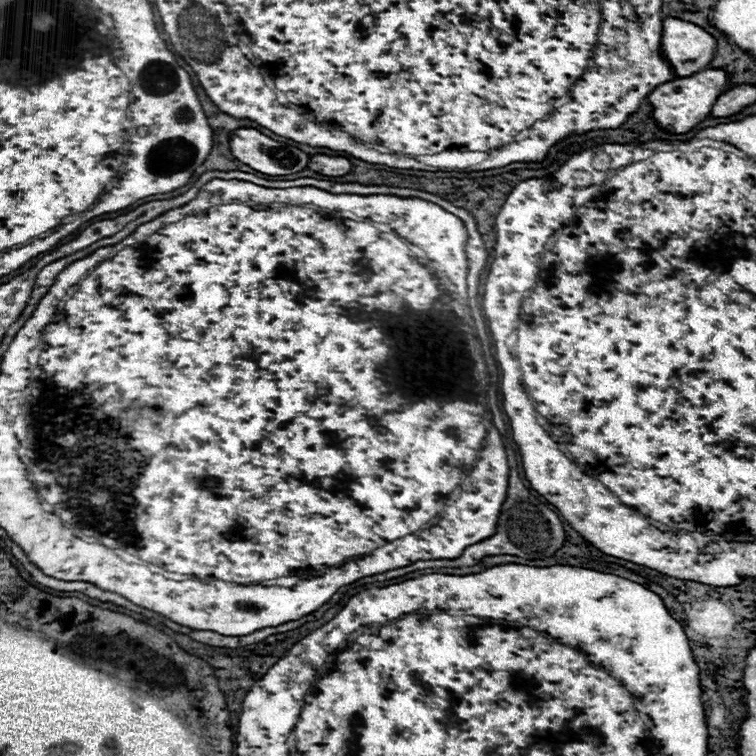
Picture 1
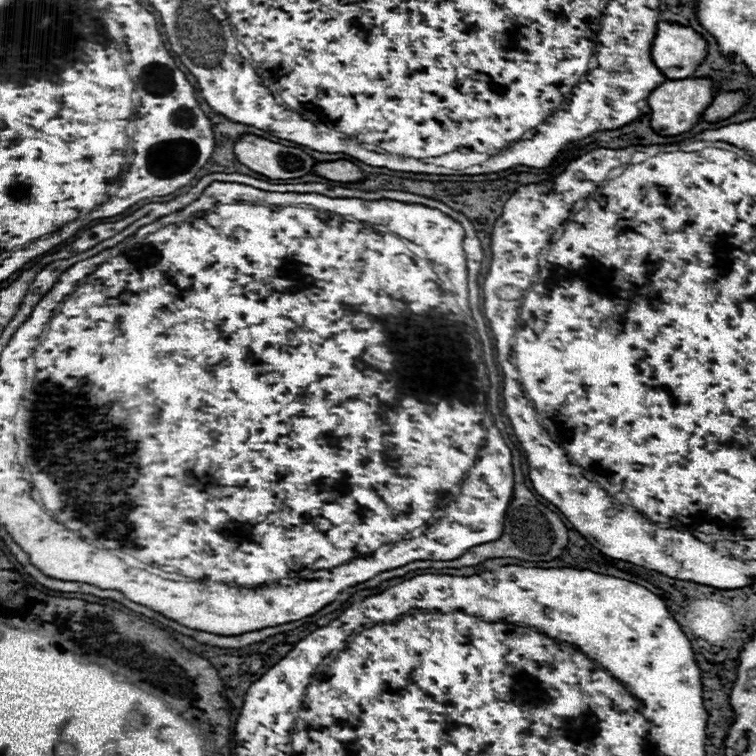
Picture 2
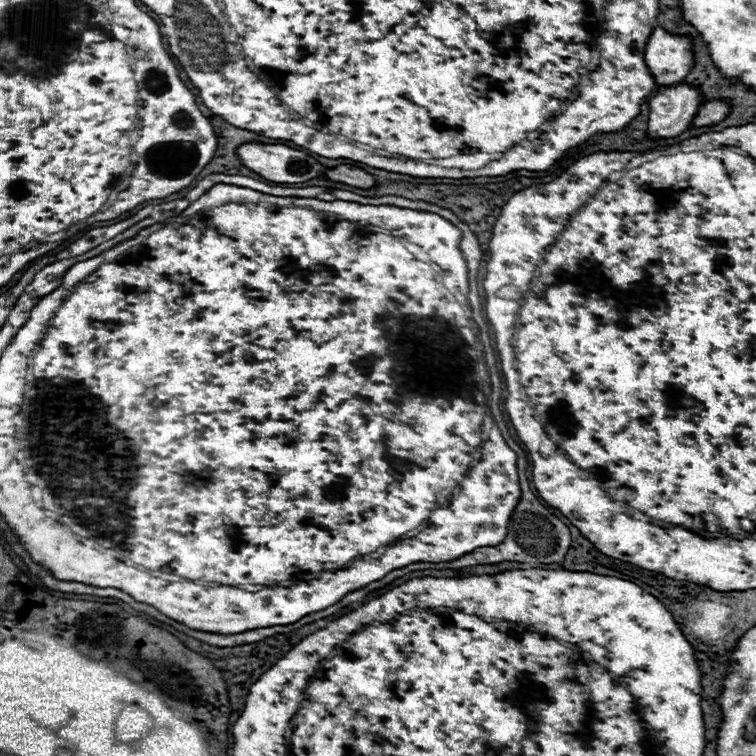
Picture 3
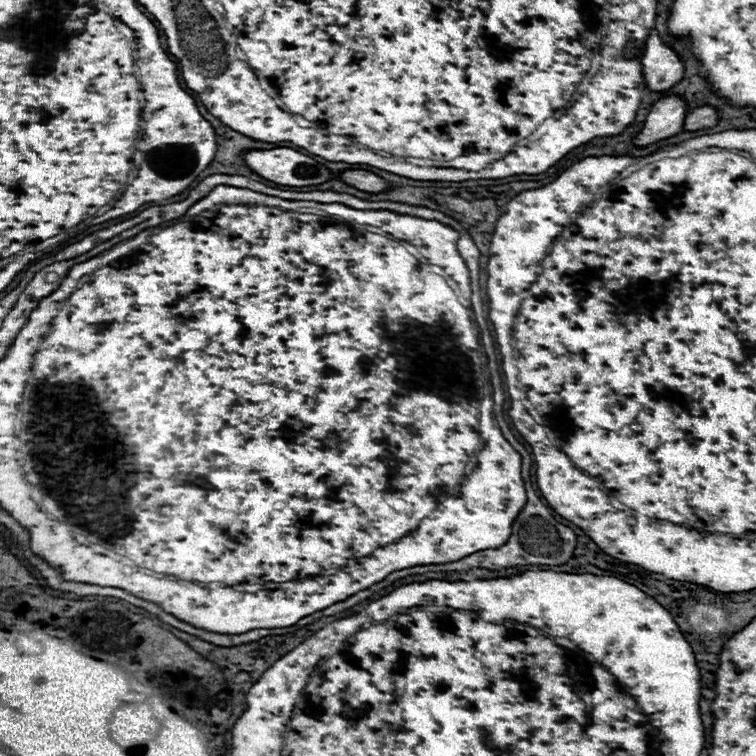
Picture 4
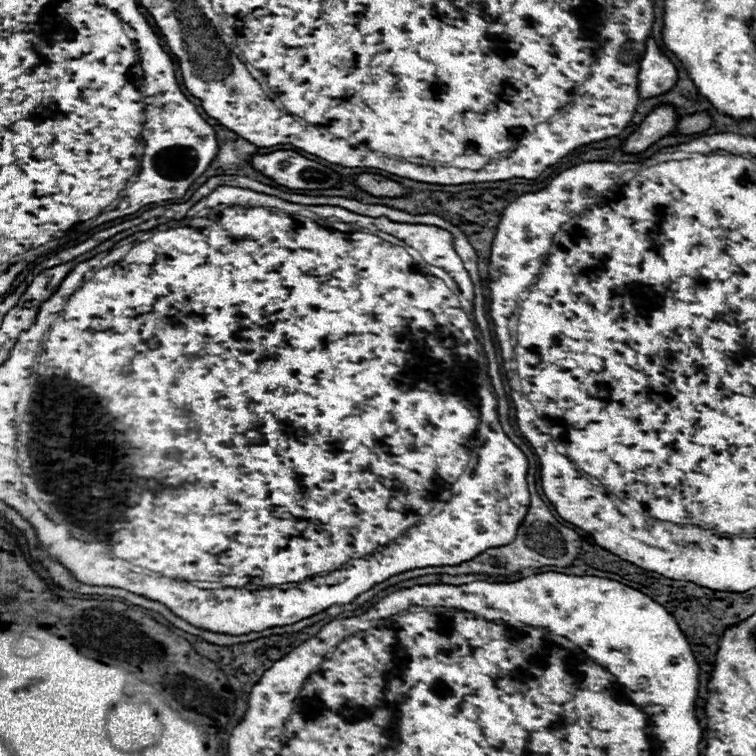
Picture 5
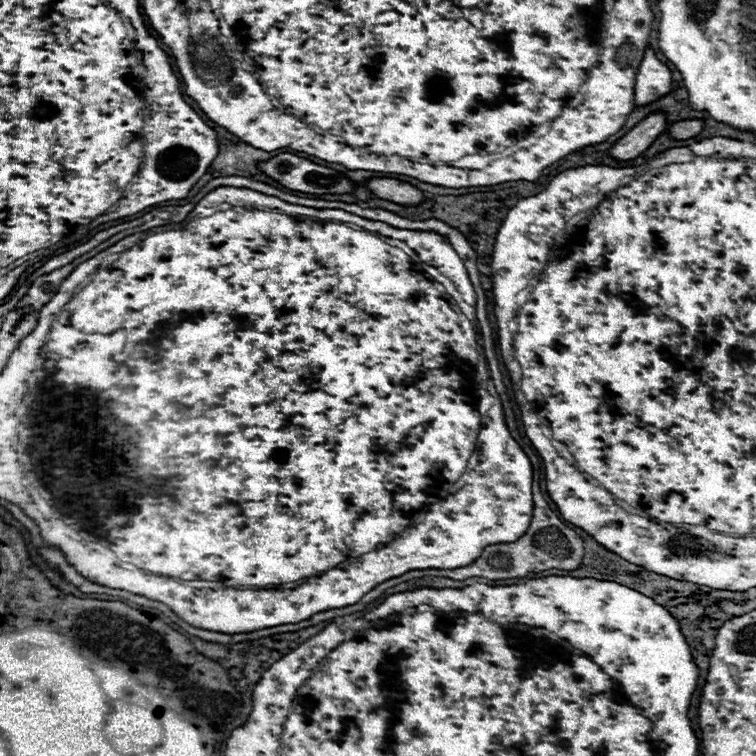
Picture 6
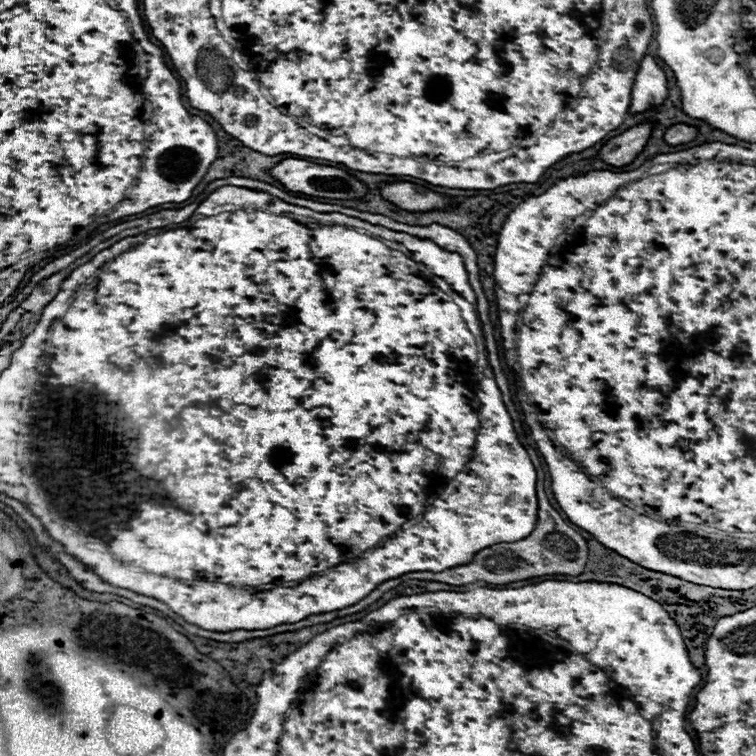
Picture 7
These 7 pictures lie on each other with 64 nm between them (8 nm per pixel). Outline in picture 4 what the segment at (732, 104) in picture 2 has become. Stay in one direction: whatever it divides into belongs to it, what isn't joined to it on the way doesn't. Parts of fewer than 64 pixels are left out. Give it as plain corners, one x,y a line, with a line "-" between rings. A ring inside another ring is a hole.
710,104
694,108
684,122
684,130
704,130
704,128
712,128
718,124
718,110

